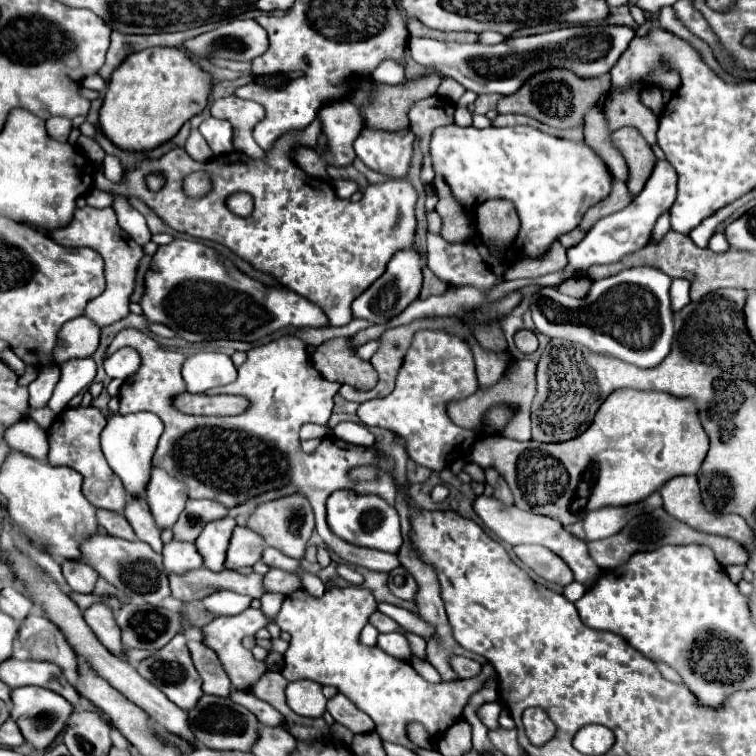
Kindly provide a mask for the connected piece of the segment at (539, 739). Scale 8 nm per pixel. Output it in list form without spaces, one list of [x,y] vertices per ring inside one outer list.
[[[527,709],[523,715],[523,725],[525,725],[527,737],[533,745],[543,745],[545,741],[549,741],[553,737],[553,731],[555,731],[553,723],[541,709]]]

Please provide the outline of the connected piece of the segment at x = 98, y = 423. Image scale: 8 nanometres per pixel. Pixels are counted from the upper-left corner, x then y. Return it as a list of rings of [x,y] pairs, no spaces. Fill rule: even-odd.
[[[67,407],[47,429],[49,435],[49,463],[65,465],[83,475],[83,495],[91,505],[109,511],[121,511],[127,499],[127,491],[107,465],[105,455],[99,447],[99,433],[105,427],[105,415],[95,407]]]

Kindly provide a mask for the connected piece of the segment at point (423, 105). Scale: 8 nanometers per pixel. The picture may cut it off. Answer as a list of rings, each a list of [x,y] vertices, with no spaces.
[[[429,97],[421,99],[417,103],[417,113],[409,113],[409,129],[411,133],[419,139],[419,147],[423,153],[423,167],[421,167],[421,181],[427,183],[427,199],[425,199],[425,209],[431,211],[435,209],[437,195],[431,187],[431,181],[435,177],[431,169],[431,159],[429,159],[429,135],[435,127],[441,125],[451,125],[453,123],[453,105],[447,103],[441,97]]]

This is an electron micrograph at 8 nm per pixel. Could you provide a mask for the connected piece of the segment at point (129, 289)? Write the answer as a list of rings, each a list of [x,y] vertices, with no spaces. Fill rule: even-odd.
[[[93,207],[75,209],[69,225],[59,227],[59,229],[51,229],[49,237],[55,243],[67,245],[67,247],[91,247],[97,253],[101,253],[101,257],[105,261],[105,283],[107,283],[107,287],[99,297],[95,297],[87,305],[85,317],[89,317],[97,327],[107,327],[107,325],[127,317],[129,315],[129,295],[133,293],[133,281],[135,281],[139,259],[143,257],[143,249],[119,227],[115,211],[111,207],[105,207],[105,209],[93,209]]]

